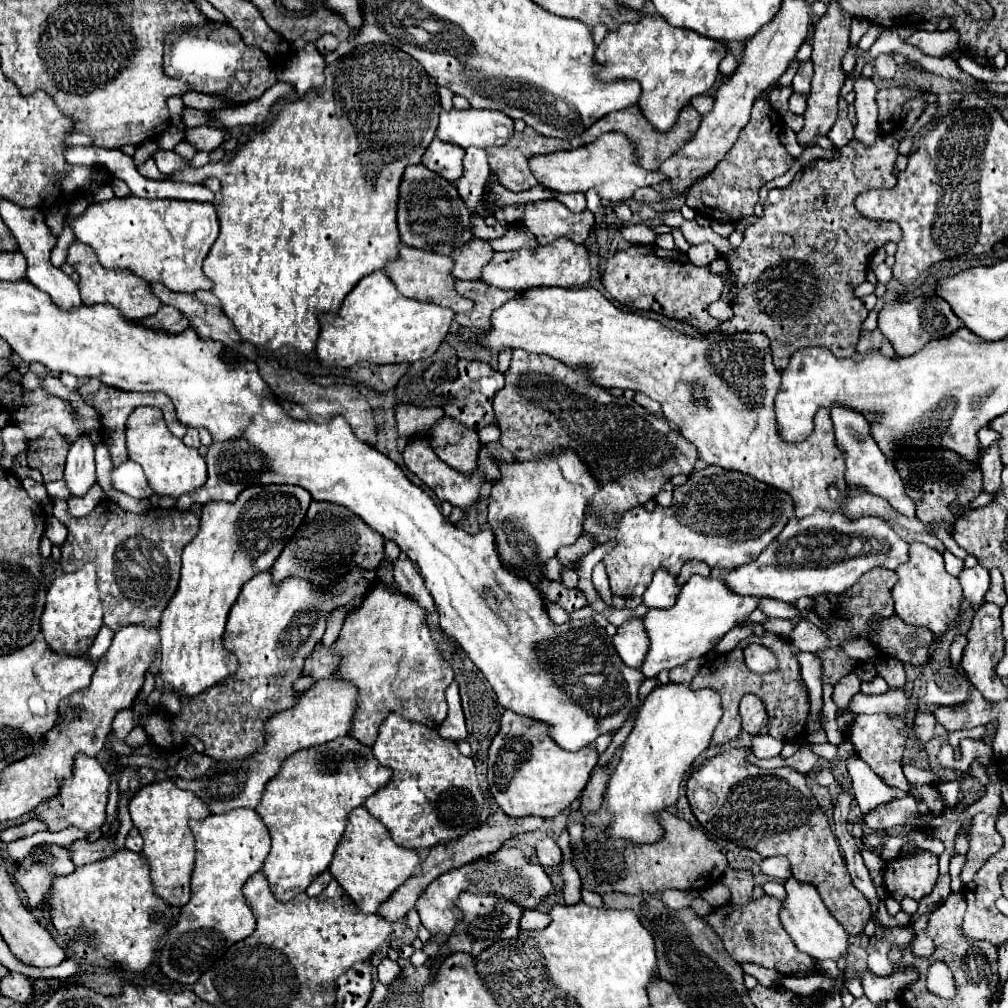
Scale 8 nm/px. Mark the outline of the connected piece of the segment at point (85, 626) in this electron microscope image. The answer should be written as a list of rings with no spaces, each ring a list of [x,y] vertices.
[[[86,563],[76,573],[62,573],[56,577],[48,589],[44,613],[40,619],[40,629],[48,647],[60,655],[84,655],[92,647],[100,627],[102,605],[96,587],[96,563]]]

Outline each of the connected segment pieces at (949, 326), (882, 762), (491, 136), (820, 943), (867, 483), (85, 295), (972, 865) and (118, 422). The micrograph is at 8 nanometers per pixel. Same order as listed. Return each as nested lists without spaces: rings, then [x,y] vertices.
[[[926,297],[894,299],[882,307],[878,317],[878,329],[890,339],[896,353],[900,355],[912,355],[918,349],[922,349],[928,341],[952,335],[958,327],[962,327],[960,319],[952,313],[950,305],[940,297],[936,297],[936,307],[932,305],[932,299],[926,299]]]
[[[858,715],[844,731],[846,741],[854,745],[856,755],[868,763],[868,767],[888,785],[908,785],[900,761],[906,751],[906,741],[908,741],[908,725],[900,717],[892,715]]]
[[[442,111],[436,137],[460,147],[494,147],[504,145],[514,133],[514,121],[500,111]]]
[[[794,877],[786,879],[784,887],[786,887],[786,899],[782,901],[780,923],[786,929],[786,933],[792,937],[794,945],[816,961],[824,961],[824,959],[838,961],[842,955],[846,955],[848,953],[848,933],[828,913],[828,907],[824,905],[824,901],[820,901],[816,887],[810,883],[796,881]]]
[[[832,407],[830,409],[832,421],[834,421],[834,431],[836,431],[836,441],[838,445],[844,449],[846,453],[846,483],[848,489],[868,489],[868,493],[884,497],[892,507],[908,518],[915,518],[914,502],[902,493],[904,483],[900,479],[900,475],[896,473],[896,467],[892,467],[888,463],[888,459],[884,457],[884,453],[878,449],[876,441],[870,437],[868,433],[868,421],[864,419],[864,415],[846,409],[846,407]]]
[[[74,241],[68,249],[68,263],[78,271],[80,281],[80,297],[84,305],[96,305],[96,303],[108,303],[114,305],[116,309],[120,309],[128,319],[144,319],[150,317],[152,313],[156,313],[160,309],[160,299],[152,293],[150,285],[144,283],[140,277],[128,273],[128,271],[114,271],[114,269],[104,269],[98,263],[96,253],[92,251],[92,247],[82,245],[78,241]]]
[[[978,813],[973,817],[969,834],[968,859],[960,873],[962,883],[970,883],[976,871],[1002,847],[1002,837],[996,831],[994,823],[996,823],[996,815]]]
[[[88,379],[88,381],[78,389],[78,393],[80,393],[80,397],[82,397],[88,405],[92,405],[92,407],[98,411],[100,423],[102,423],[102,443],[108,447],[114,465],[122,465],[122,463],[128,459],[128,453],[126,453],[126,419],[128,419],[128,415],[130,415],[136,407],[140,407],[140,405],[154,405],[154,407],[158,407],[158,409],[164,413],[164,421],[166,421],[170,433],[176,435],[178,439],[182,439],[184,433],[186,433],[184,425],[180,425],[178,419],[176,419],[176,411],[174,411],[172,401],[170,401],[164,393],[124,393],[124,391],[120,391],[120,389],[112,389],[112,387],[108,387],[108,385],[102,385],[98,379]]]

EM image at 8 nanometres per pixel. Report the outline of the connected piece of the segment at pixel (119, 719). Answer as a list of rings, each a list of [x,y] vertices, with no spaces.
[[[124,709],[120,711],[116,717],[114,717],[114,723],[112,723],[112,731],[114,731],[114,737],[116,739],[126,739],[126,735],[134,729],[134,717],[132,717],[132,711],[130,709]]]

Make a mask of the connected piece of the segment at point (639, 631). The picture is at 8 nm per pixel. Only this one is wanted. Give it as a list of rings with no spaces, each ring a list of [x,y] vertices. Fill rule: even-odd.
[[[632,617],[617,628],[612,643],[620,655],[620,659],[628,667],[640,667],[648,653],[648,635],[644,633],[644,623],[640,617]]]

